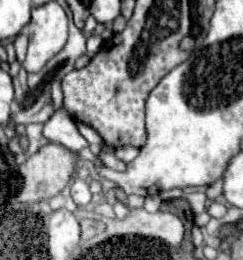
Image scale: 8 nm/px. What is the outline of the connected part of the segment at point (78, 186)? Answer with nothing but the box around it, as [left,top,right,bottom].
[71,179,91,207]

